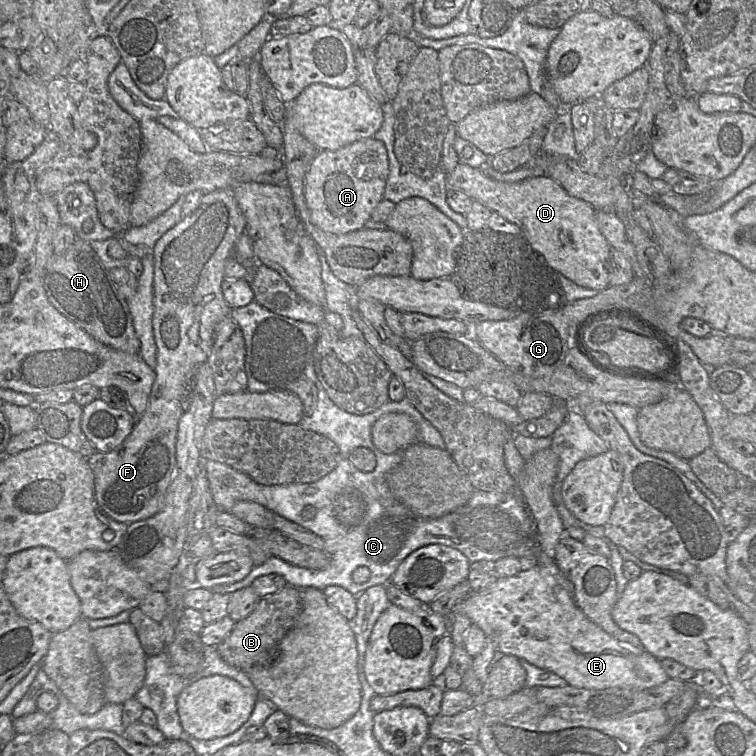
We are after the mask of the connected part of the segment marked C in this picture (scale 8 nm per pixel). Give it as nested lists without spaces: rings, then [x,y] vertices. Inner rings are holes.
[[[354,470],[352,486],[342,483],[328,485],[326,490],[306,493],[311,496],[310,506],[314,507],[315,514],[312,519],[305,520],[302,517],[302,511],[306,506],[297,506],[295,508],[294,520],[299,526],[313,532],[324,540],[324,552],[329,556],[330,564],[322,570],[312,570],[290,564],[287,561],[272,556],[264,563],[254,566],[250,573],[241,581],[233,584],[222,584],[212,587],[212,593],[231,594],[243,587],[251,586],[252,582],[264,575],[278,574],[284,577],[287,586],[293,586],[298,589],[313,587],[324,590],[327,586],[340,586],[354,596],[358,596],[366,589],[377,586],[387,585],[394,572],[401,562],[413,551],[423,546],[431,544],[442,544],[459,550],[471,563],[478,561],[493,561],[505,557],[534,558],[538,553],[537,531],[535,520],[528,509],[519,488],[518,493],[485,492],[475,490],[470,500],[456,510],[436,519],[427,519],[412,513],[407,507],[401,504],[392,494],[386,473],[368,473]],[[358,491],[366,505],[365,514],[361,522],[356,526],[344,526],[339,523],[334,516],[334,502],[343,492]],[[359,567],[366,567],[370,571],[366,582],[358,584],[352,580],[353,572]]]

